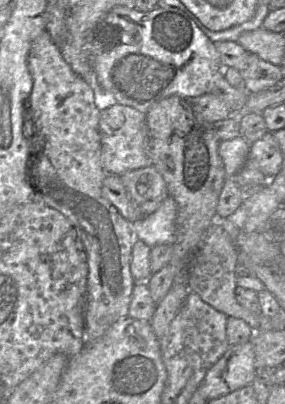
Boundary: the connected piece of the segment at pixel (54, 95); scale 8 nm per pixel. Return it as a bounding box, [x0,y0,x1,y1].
[24,30,137,344]

